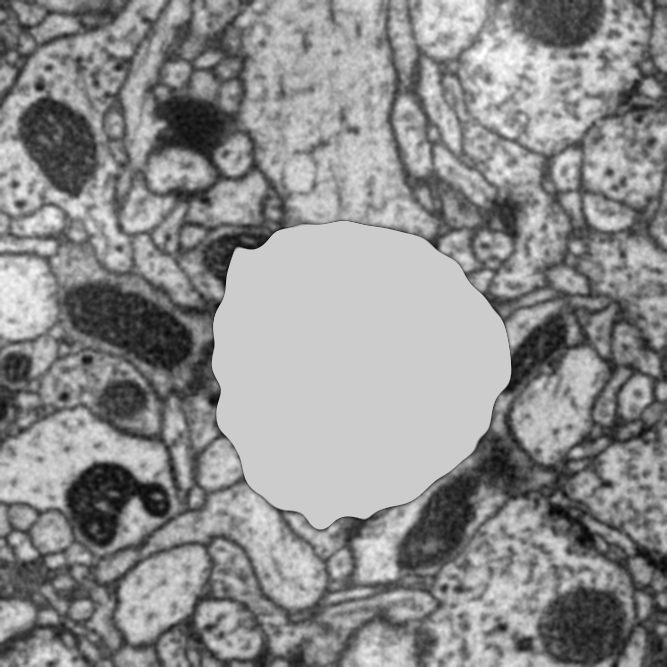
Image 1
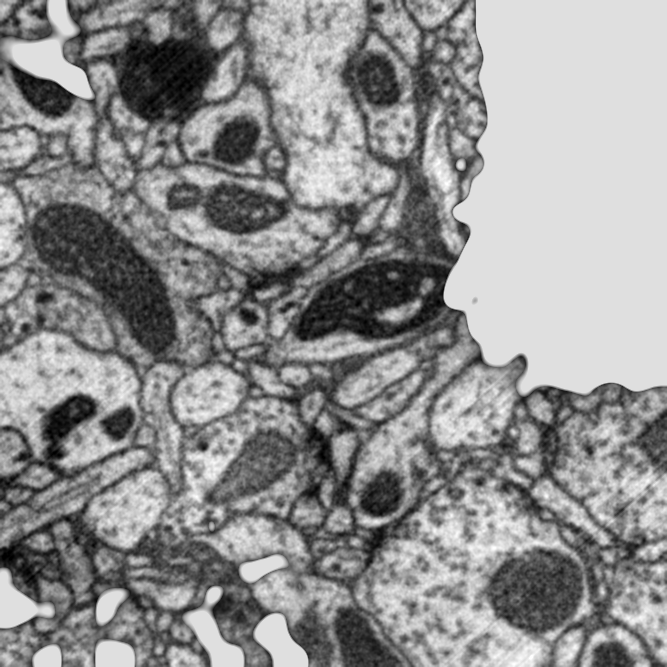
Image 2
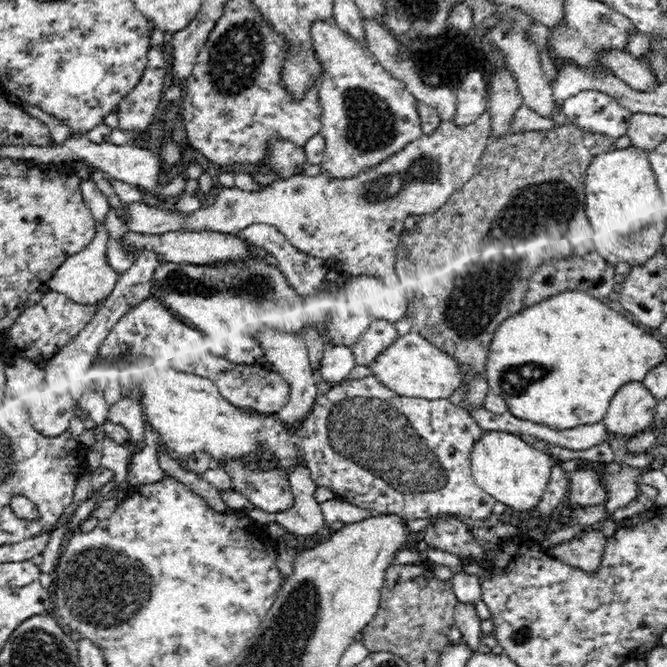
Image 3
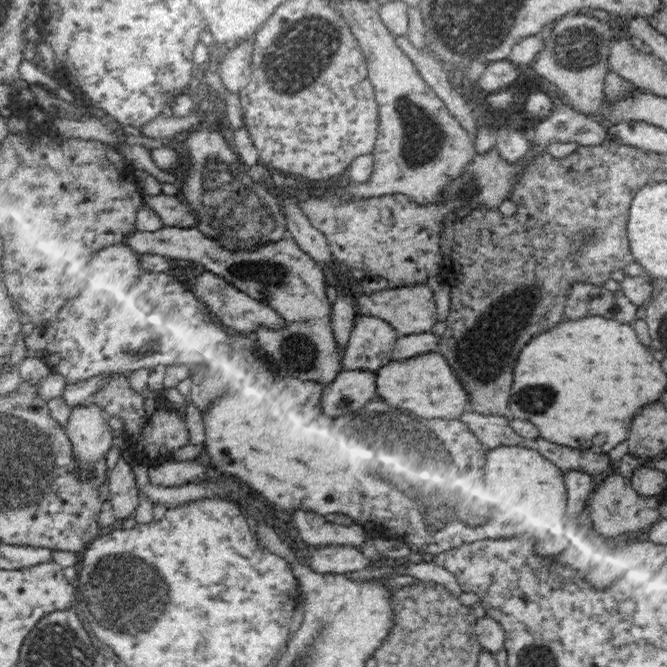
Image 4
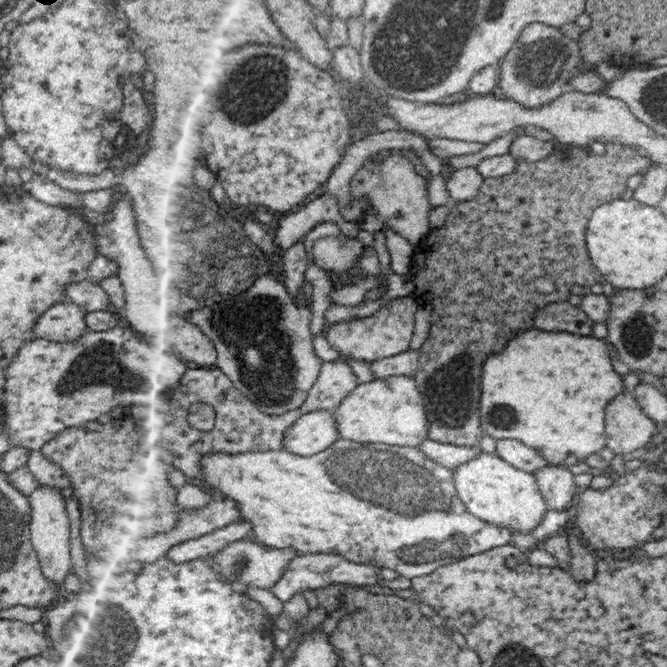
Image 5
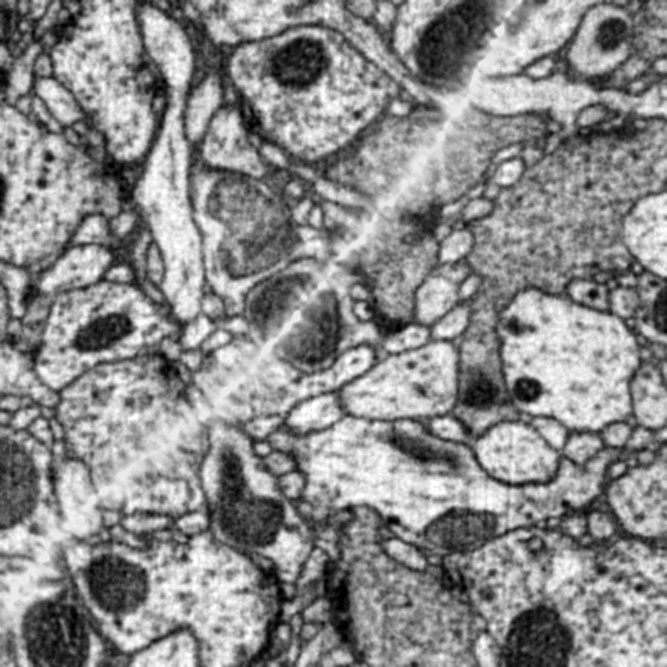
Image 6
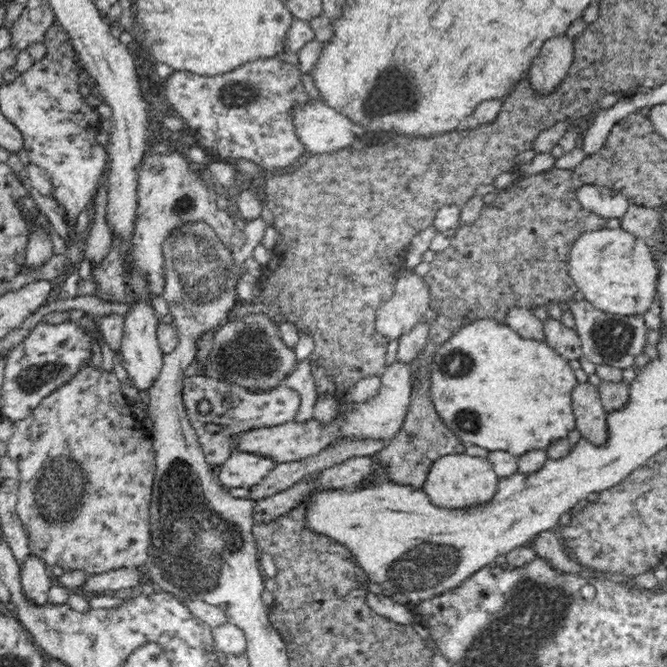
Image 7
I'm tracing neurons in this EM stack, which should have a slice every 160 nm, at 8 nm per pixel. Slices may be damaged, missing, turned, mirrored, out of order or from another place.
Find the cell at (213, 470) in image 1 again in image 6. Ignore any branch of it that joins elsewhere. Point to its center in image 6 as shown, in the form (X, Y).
(424, 383)

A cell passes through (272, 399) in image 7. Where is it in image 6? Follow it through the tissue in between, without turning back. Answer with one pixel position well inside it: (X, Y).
(259, 402)

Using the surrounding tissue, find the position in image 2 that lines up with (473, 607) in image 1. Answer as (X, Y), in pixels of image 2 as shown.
(421, 564)

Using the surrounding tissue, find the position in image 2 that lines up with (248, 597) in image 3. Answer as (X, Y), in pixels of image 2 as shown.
(401, 609)

